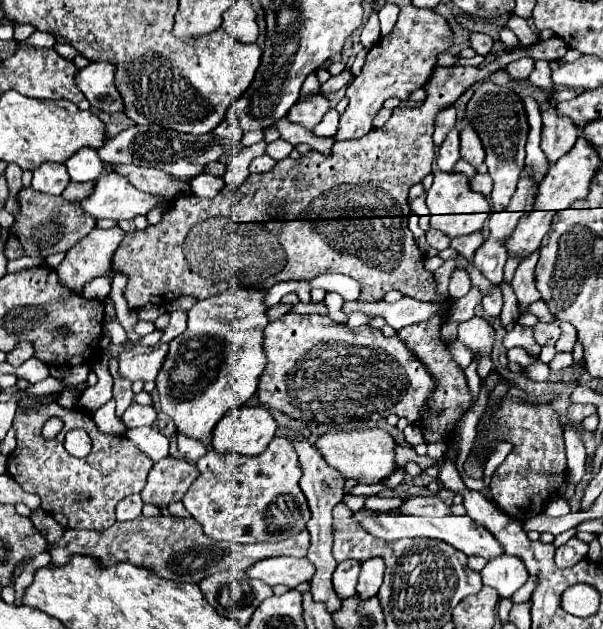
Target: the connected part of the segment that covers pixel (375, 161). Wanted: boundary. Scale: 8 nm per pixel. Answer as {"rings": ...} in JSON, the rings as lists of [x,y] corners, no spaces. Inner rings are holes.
{"rings":[[[553,36],[549,40],[541,40],[539,44],[527,50],[517,48],[515,52],[502,52],[485,68],[475,68],[475,66],[441,68],[437,66],[435,74],[431,76],[431,82],[427,84],[427,100],[419,108],[403,108],[403,106],[395,108],[383,128],[373,128],[367,136],[359,140],[335,142],[329,156],[317,150],[311,150],[303,154],[299,160],[285,158],[277,162],[273,170],[269,172],[251,174],[231,194],[229,194],[229,186],[223,186],[219,194],[212,199],[198,197],[194,194],[179,196],[177,200],[173,200],[171,208],[163,214],[159,224],[155,226],[149,224],[143,232],[135,230],[135,232],[125,234],[119,250],[115,252],[113,270],[129,276],[127,292],[125,292],[129,308],[139,310],[147,302],[167,306],[179,296],[195,296],[197,300],[203,300],[209,296],[217,296],[233,286],[243,286],[249,290],[267,290],[273,284],[283,282],[283,280],[311,280],[325,272],[339,272],[339,274],[347,274],[355,278],[361,284],[359,302],[379,302],[389,290],[399,290],[405,296],[411,296],[415,300],[442,302],[441,314],[438,313],[426,321],[406,326],[399,330],[397,335],[415,356],[433,356],[433,358],[419,358],[419,362],[427,366],[429,374],[433,376],[435,388],[425,404],[427,414],[423,414],[423,418],[419,418],[415,424],[421,428],[427,444],[445,440],[445,436],[453,432],[455,422],[465,414],[471,402],[471,394],[467,390],[463,370],[451,360],[447,346],[439,342],[439,330],[448,320],[448,317],[442,319],[442,316],[448,315],[451,309],[449,297],[437,298],[433,274],[425,270],[425,254],[419,250],[411,230],[407,228],[407,218],[403,218],[411,214],[407,194],[413,184],[421,182],[427,174],[431,174],[431,164],[435,160],[433,130],[435,130],[435,118],[441,110],[449,108],[471,84],[475,84],[477,80],[483,80],[489,74],[489,70],[493,72],[493,66],[497,70],[525,54],[535,60],[541,60],[541,58],[561,60],[565,52],[567,52],[567,44],[559,36]],[[273,208],[283,210],[283,216],[279,220],[291,220],[291,222],[271,220],[269,210]],[[329,218],[343,218],[343,220],[307,222],[307,220],[329,220]]]}

